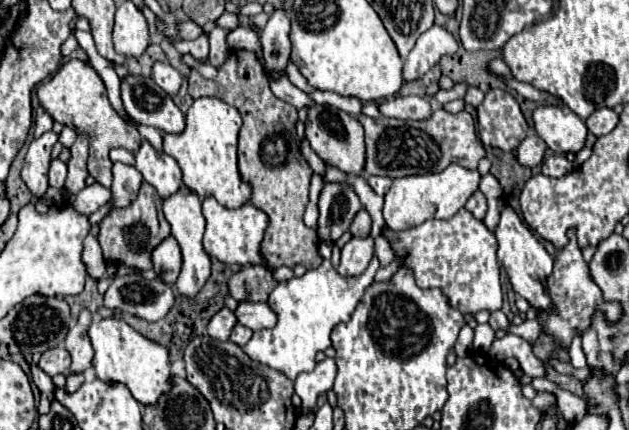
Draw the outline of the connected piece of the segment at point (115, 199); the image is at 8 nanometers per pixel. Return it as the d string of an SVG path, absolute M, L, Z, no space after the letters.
M115 163L113 165L113 187L111 187L111 199L93 215L89 215L91 225L99 223L111 209L127 207L135 197L139 195L139 189L143 185L143 177L139 177L139 171L131 165L125 163Z

